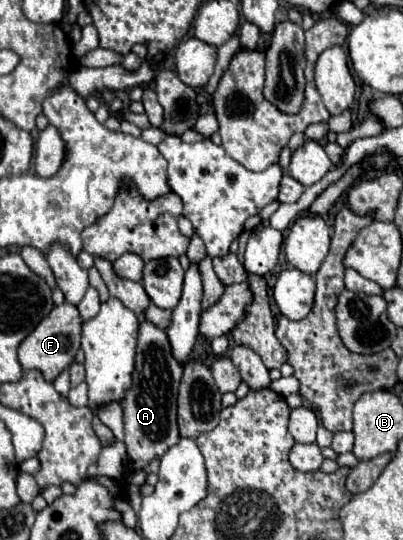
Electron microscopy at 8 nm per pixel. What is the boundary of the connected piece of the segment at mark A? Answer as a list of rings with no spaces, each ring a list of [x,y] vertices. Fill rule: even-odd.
[[[144,320],[138,332],[132,386],[120,400],[120,406],[124,410],[124,442],[132,468],[146,466],[154,456],[162,456],[170,446],[180,440],[176,426],[176,394],[180,378],[182,364],[172,358],[172,346],[168,342],[166,332]]]

